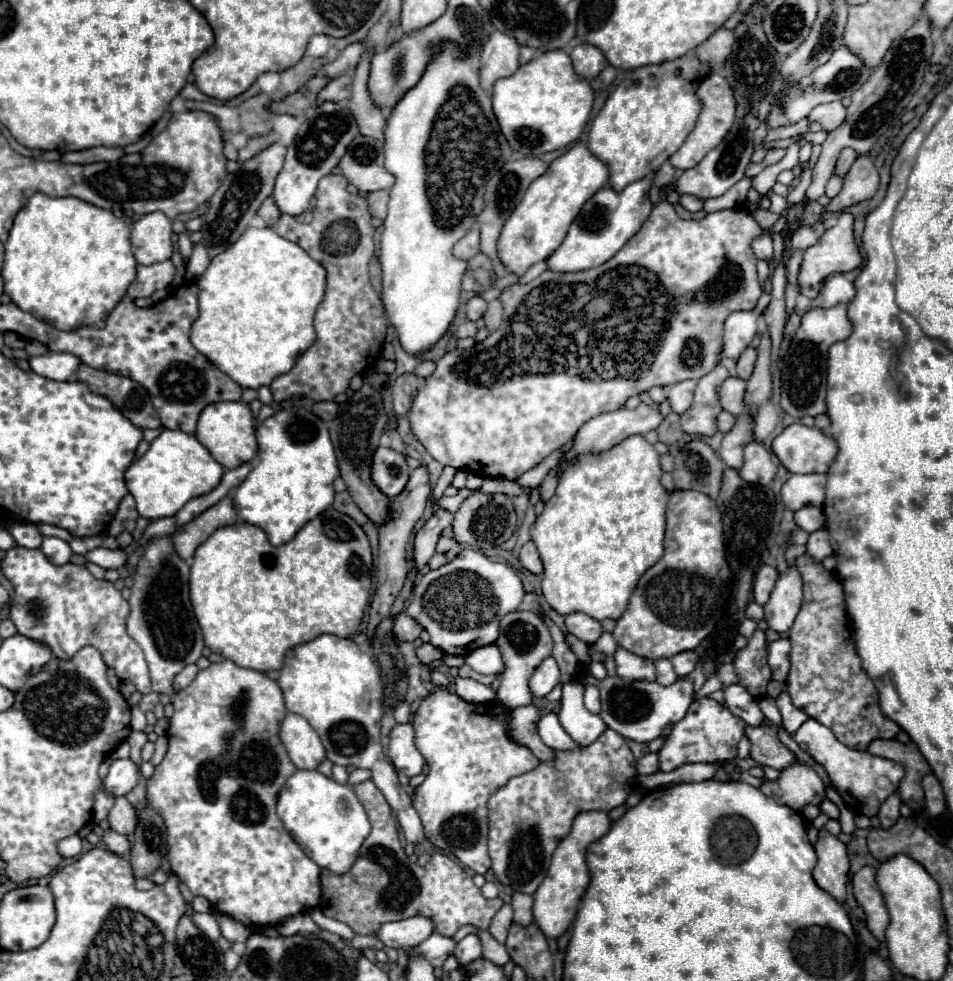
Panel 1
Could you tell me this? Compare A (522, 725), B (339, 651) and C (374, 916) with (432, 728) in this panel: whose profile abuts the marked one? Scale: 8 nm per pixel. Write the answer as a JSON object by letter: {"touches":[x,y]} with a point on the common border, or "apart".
{"A":{"touches":[517,741]},"B":{"touches":[418,815]},"C":{"touches":[452,856]}}

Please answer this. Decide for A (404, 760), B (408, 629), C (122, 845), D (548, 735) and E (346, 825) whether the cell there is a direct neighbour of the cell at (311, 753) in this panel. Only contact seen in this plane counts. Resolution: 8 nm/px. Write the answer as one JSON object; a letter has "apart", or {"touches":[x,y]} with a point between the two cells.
{"A":"apart","B":"apart","C":"apart","D":"apart","E":{"touches":[306,769]}}

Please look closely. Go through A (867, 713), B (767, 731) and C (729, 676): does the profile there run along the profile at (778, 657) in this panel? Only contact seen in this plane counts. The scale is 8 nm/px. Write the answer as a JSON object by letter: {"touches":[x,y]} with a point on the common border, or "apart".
{"A":{"touches":[788,658]},"B":"apart","C":"apart"}

